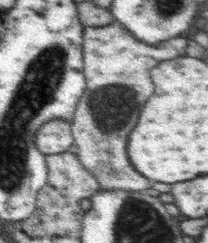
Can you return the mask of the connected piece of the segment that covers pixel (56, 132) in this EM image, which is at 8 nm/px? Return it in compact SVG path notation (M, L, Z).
M52 119L44 123L35 135L35 146L45 156L64 153L72 143L71 122L65 119Z

